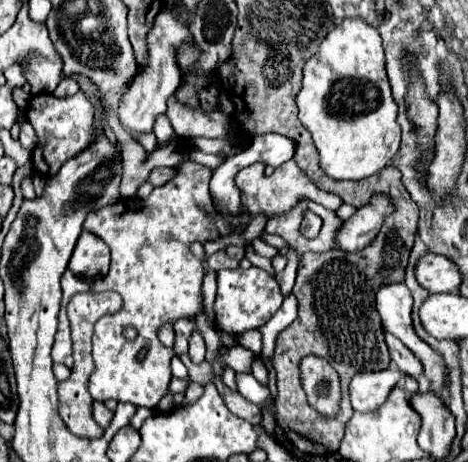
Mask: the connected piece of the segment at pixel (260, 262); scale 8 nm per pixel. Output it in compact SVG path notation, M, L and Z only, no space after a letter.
M247 242L245 245L245 256L250 260L253 266L259 267L266 272L268 272L271 276L275 276L274 269L272 267L271 260L261 257L256 254L251 246L250 242Z

